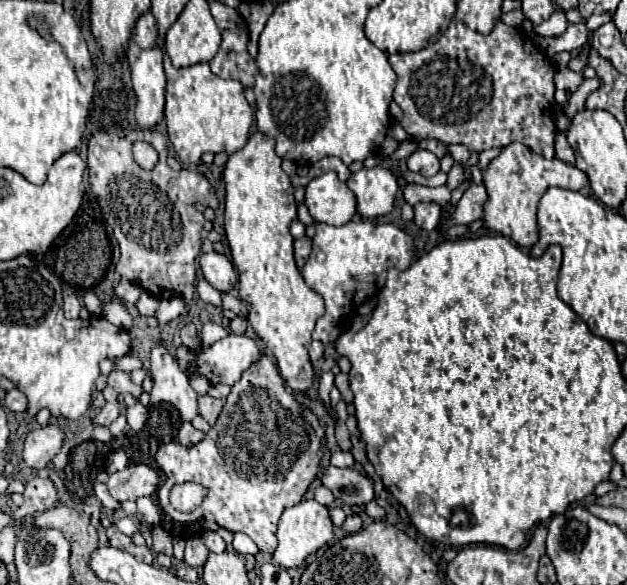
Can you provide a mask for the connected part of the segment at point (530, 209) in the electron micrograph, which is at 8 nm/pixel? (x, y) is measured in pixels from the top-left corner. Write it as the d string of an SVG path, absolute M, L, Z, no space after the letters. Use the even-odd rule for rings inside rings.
M509 144L503 152L489 162L483 170L483 184L487 188L487 202L483 208L483 226L513 240L521 248L531 248L539 240L539 226L537 226L537 204L543 192L549 186L559 186L567 190L583 190L589 180L585 172L577 166L561 162L557 158L543 158L531 152L525 144Z

